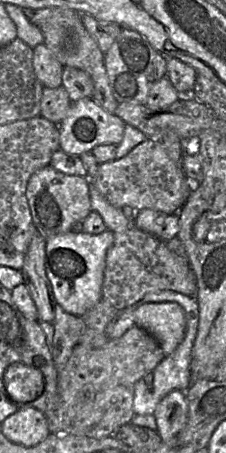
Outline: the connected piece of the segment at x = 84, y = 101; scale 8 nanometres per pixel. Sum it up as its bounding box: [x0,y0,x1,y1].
[59,98,125,156]

